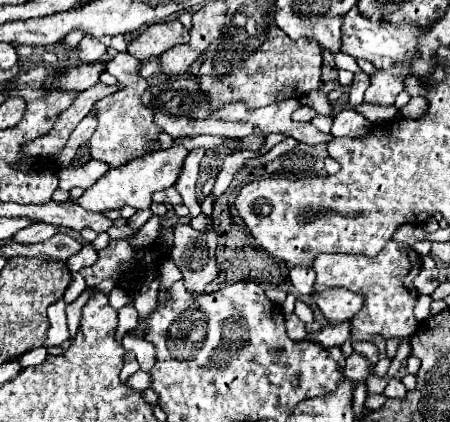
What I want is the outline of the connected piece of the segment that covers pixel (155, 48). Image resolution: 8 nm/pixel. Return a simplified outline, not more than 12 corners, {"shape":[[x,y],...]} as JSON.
{"shape":[[178,20],[146,28],[128,44],[136,60],[160,56],[188,40]]}

